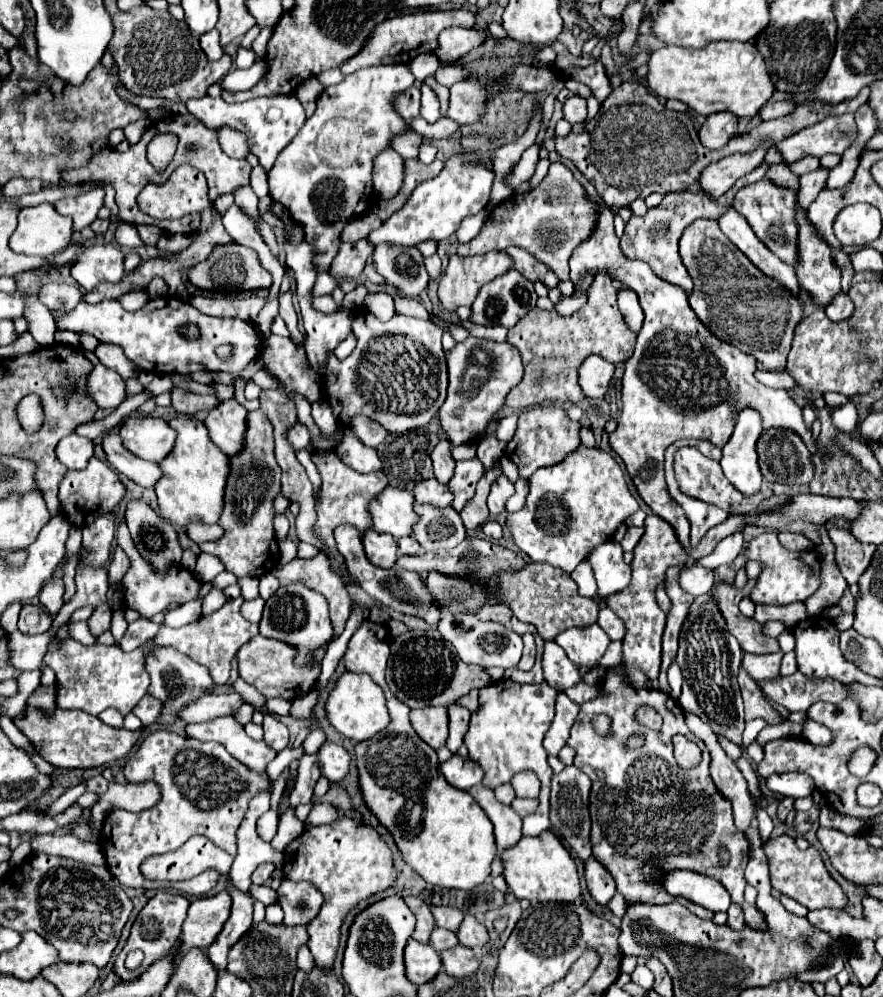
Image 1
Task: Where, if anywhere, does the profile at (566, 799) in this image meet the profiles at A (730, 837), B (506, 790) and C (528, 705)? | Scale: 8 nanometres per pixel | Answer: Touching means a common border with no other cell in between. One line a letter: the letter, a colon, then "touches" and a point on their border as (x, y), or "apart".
A: touches (588, 804)
B: apart
C: touches (549, 802)

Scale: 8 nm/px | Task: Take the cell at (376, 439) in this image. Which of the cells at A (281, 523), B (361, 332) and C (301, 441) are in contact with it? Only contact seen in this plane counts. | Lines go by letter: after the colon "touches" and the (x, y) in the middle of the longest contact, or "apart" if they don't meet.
A: apart
B: touches (371, 419)
C: apart

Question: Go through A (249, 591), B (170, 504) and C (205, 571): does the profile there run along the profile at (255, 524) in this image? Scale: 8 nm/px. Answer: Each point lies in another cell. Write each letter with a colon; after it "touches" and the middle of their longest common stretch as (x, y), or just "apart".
A: touches (249, 575)
B: touches (223, 489)
C: touches (215, 557)

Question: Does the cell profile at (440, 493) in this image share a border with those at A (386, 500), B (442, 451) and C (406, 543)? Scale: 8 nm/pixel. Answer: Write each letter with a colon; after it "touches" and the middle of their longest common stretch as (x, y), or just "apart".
A: touches (413, 496)
B: touches (440, 482)
C: apart

